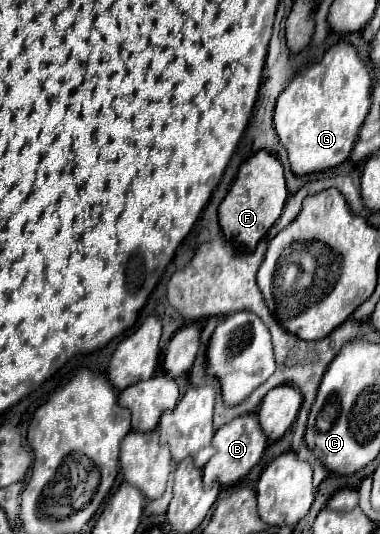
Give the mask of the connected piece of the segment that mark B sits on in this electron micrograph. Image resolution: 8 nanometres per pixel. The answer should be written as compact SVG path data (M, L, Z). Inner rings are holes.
M244 415L244 417L234 419L232 423L226 423L222 429L218 429L212 439L212 447L216 449L216 453L204 467L204 485L210 487L210 485L218 483L220 487L226 489L226 487L232 487L238 481L242 481L250 473L250 469L260 461L260 457L266 449L266 437L262 435L256 415Z

